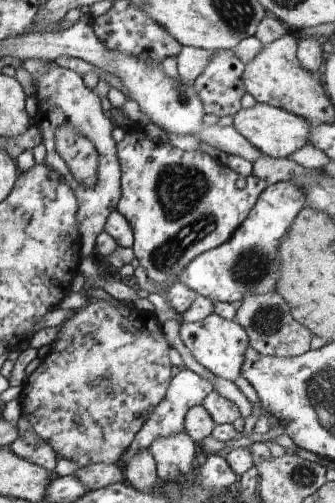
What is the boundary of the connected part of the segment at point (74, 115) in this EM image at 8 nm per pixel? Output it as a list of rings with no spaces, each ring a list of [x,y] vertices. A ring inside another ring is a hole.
[[[55,61],[50,62],[48,74],[32,77],[32,84],[36,88],[38,110],[33,117],[33,123],[42,132],[42,143],[46,147],[45,163],[56,170],[64,179],[64,182],[72,188],[77,197],[79,208],[77,213],[78,229],[81,235],[81,260],[84,257],[93,257],[98,236],[105,231],[107,219],[111,213],[117,211],[117,205],[121,198],[121,166],[117,156],[117,142],[112,137],[112,130],[116,123],[112,117],[102,108],[102,100],[95,90],[90,90],[76,72],[60,67]],[[60,126],[70,126],[86,136],[96,148],[98,153],[98,182],[94,188],[86,188],[78,184],[70,172],[66,161],[56,150],[54,136]]]

